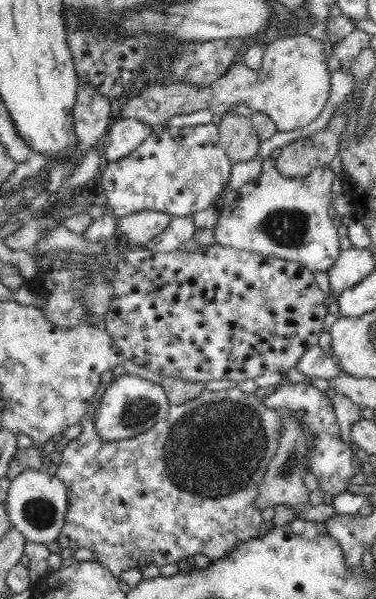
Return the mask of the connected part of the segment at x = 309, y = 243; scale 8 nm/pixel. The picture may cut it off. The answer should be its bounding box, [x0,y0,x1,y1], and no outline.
[214,155,342,273]

